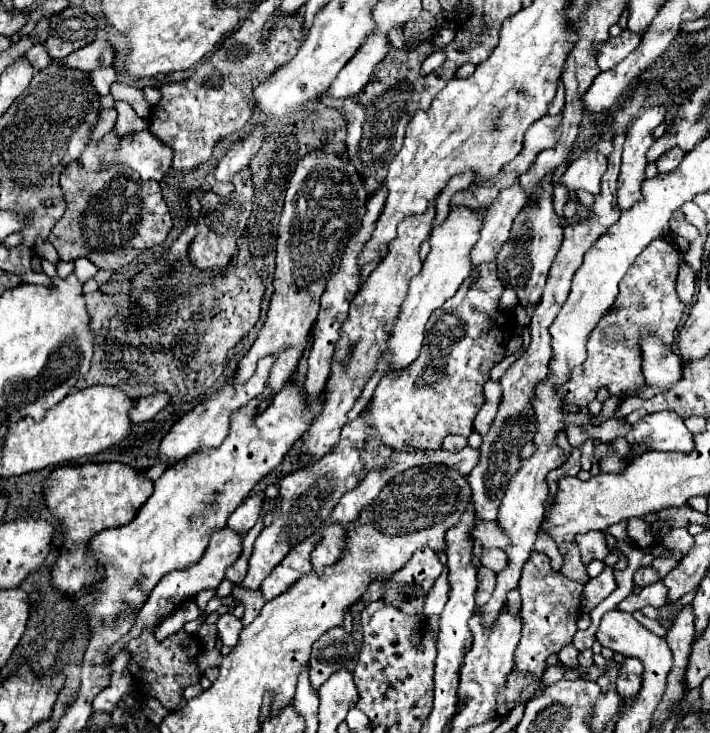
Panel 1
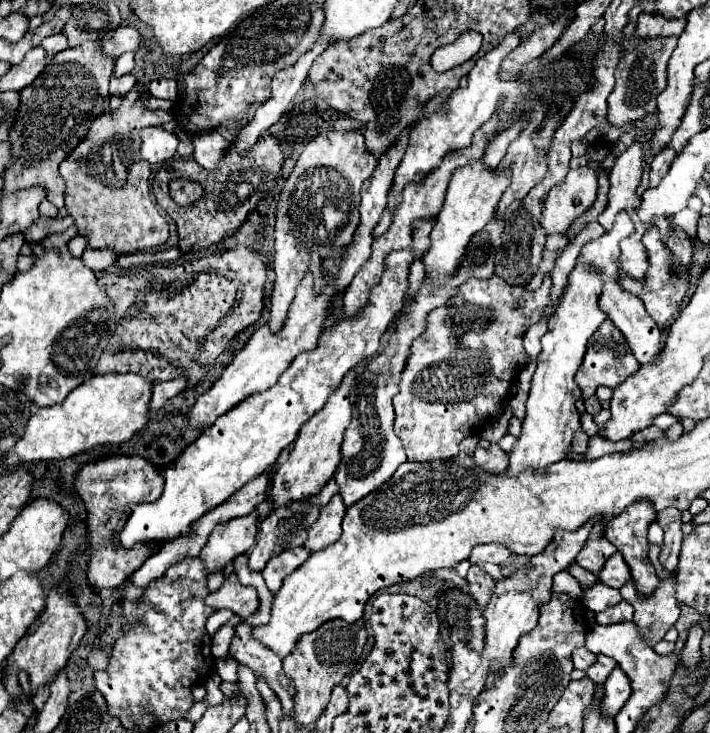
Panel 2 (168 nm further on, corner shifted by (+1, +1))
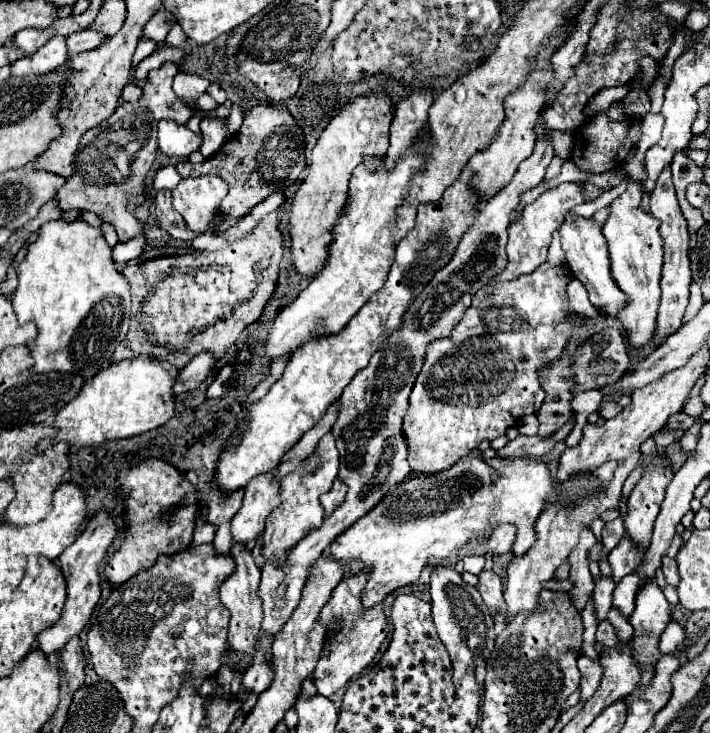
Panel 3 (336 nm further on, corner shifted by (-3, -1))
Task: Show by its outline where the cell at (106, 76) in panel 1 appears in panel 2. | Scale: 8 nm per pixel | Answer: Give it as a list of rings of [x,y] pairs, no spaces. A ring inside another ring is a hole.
[[[134,51],[124,53],[124,55],[118,57],[118,61],[116,61],[116,69],[114,69],[114,75],[116,75],[116,77],[122,77],[122,75],[128,75],[132,69],[134,69]]]

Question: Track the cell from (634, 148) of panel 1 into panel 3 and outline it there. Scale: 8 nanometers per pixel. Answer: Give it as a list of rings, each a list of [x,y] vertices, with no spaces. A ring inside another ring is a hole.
[[[628,179],[626,191],[610,203],[610,217],[602,227],[602,233],[610,251],[612,277],[616,285],[628,295],[628,305],[618,313],[626,335],[632,347],[646,345],[656,329],[656,311],[660,305],[660,287],[658,279],[662,273],[662,237],[658,233],[660,221],[640,207],[642,199],[642,183],[636,179]]]

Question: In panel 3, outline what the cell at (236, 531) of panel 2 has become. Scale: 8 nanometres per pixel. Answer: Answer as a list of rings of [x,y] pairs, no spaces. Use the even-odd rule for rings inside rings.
[[[272,473],[254,477],[244,489],[244,503],[240,511],[232,517],[230,535],[234,543],[246,545],[248,541],[258,539],[264,531],[264,521],[278,507],[280,483],[272,479]]]

